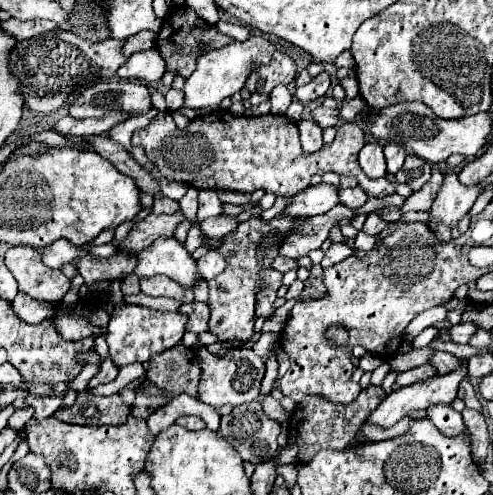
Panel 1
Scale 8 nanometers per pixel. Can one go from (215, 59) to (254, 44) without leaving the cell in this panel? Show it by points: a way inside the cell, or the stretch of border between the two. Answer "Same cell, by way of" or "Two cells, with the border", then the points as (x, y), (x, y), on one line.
Same cell, by way of (236, 59)

